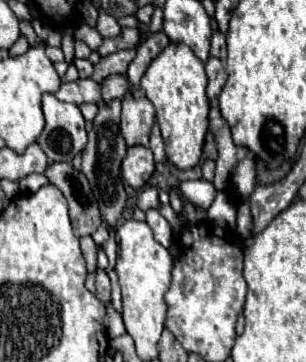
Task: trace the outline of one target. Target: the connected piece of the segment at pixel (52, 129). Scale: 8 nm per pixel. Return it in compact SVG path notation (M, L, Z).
M43 95L45 129L37 143L49 157L49 161L71 161L85 149L87 131L85 119L75 103L59 101L55 95Z

